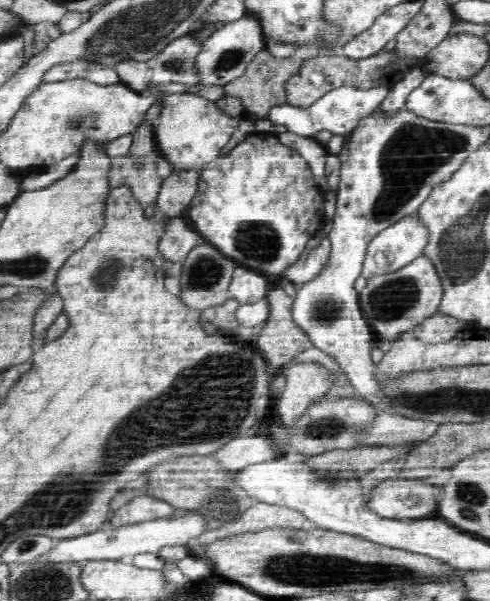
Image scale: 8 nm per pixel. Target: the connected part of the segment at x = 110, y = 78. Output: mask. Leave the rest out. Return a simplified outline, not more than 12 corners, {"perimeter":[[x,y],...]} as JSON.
{"perimeter":[[75,59],[53,65],[45,83],[86,79],[97,85],[121,83],[111,67]]}

